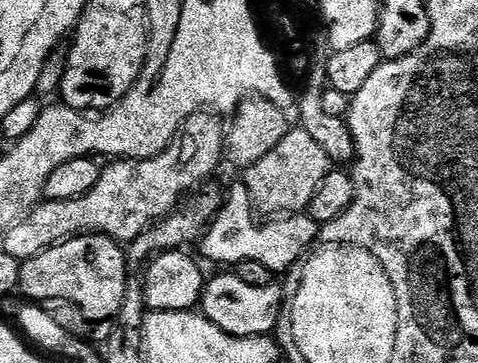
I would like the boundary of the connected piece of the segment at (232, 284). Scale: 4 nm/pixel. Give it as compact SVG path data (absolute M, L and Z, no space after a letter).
M221 272L208 279L199 303L200 313L205 318L231 336L240 338L264 338L272 335L277 321L283 314L281 308L280 285L274 284L267 288L254 288L252 284L243 284L236 273Z

